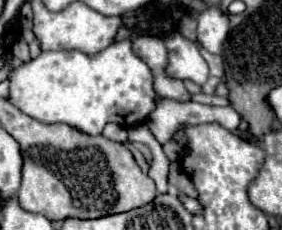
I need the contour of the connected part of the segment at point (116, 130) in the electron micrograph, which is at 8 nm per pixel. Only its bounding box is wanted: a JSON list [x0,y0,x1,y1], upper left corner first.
[102,123,128,143]

